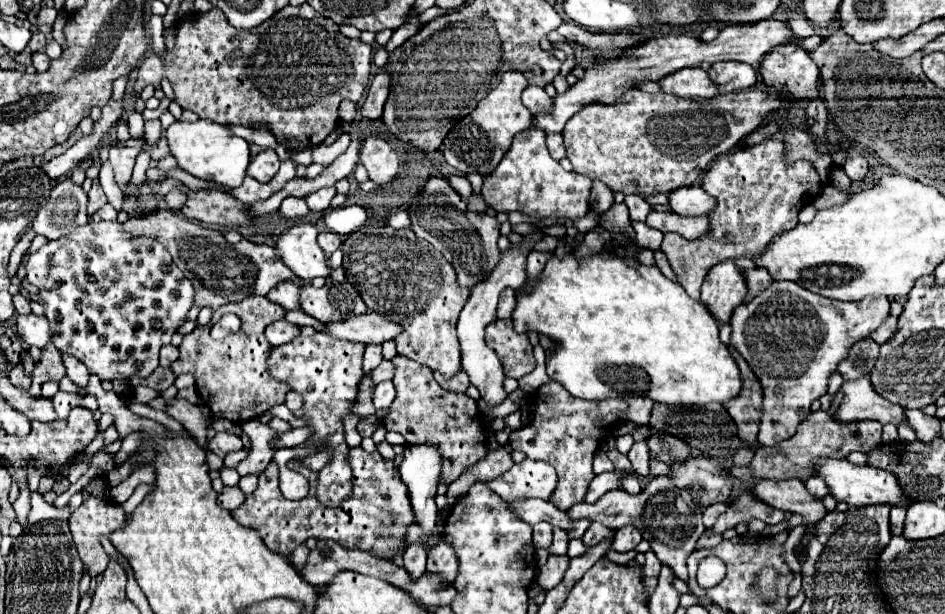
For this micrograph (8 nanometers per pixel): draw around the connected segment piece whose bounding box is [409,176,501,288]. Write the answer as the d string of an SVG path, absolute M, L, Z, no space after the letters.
M431 178L423 192L409 206L411 230L435 246L455 268L457 284L473 288L475 284L489 278L493 268L501 260L501 252L497 248L499 238L499 222L489 214L473 214L467 212L467 202L457 196L457 192L447 186L445 178Z

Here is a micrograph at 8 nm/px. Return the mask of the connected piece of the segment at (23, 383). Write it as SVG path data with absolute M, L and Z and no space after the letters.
M21 364L15 366L15 368L9 372L9 380L11 380L11 384L13 384L15 388L19 388L19 390L29 390L29 386L31 386L31 378L23 372L23 366L21 366Z

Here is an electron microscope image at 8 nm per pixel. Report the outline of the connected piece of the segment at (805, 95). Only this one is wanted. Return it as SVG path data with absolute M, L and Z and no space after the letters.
M783 44L779 48L773 48L773 52L763 58L759 72L765 86L785 98L813 100L819 96L819 68L813 64L809 54L797 44Z

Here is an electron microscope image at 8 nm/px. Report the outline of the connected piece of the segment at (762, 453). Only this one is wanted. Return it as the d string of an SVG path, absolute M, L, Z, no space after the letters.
M819 410L811 412L807 420L803 420L795 432L793 438L783 440L775 446L759 446L755 450L755 458L749 466L731 466L729 472L735 478L743 478L747 482L769 478L769 480L785 480L785 478L799 478L807 480L811 476L811 460L817 460L819 456L831 456L831 458L845 458L849 452L869 452L875 448L875 444L881 444L881 428L883 424L877 420L861 420L861 422L837 422L831 414Z

